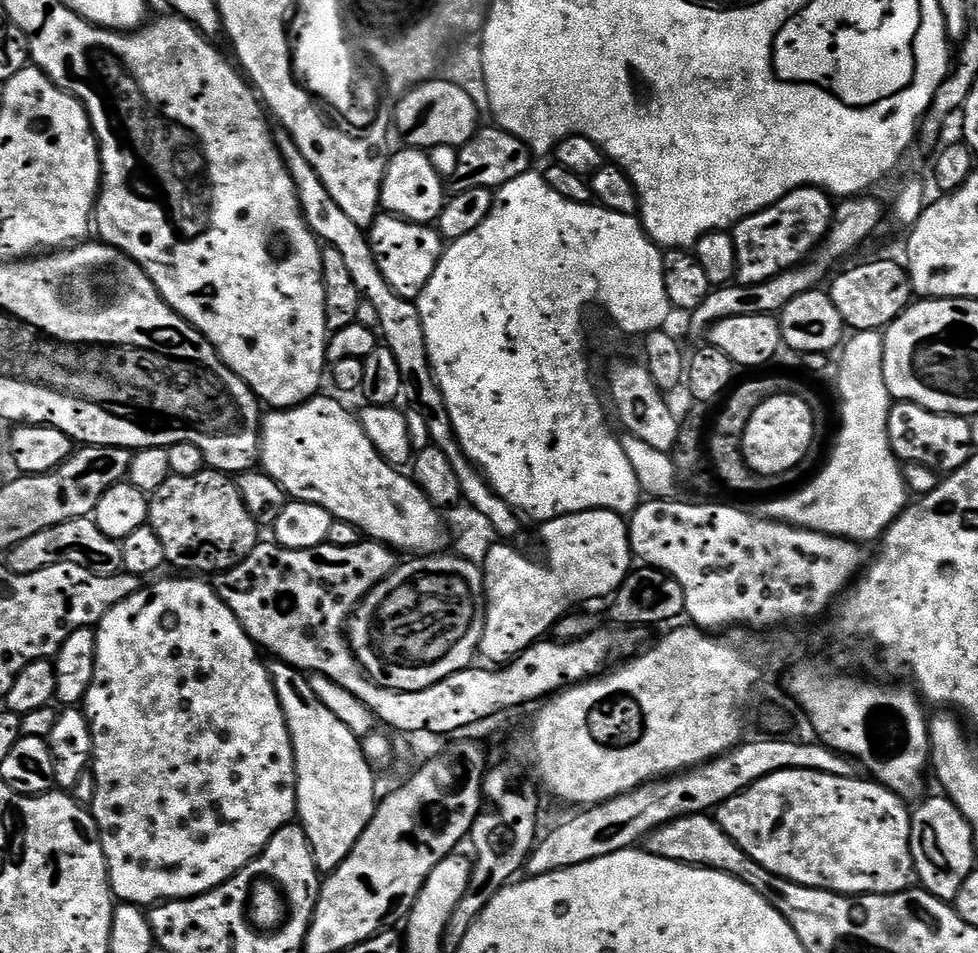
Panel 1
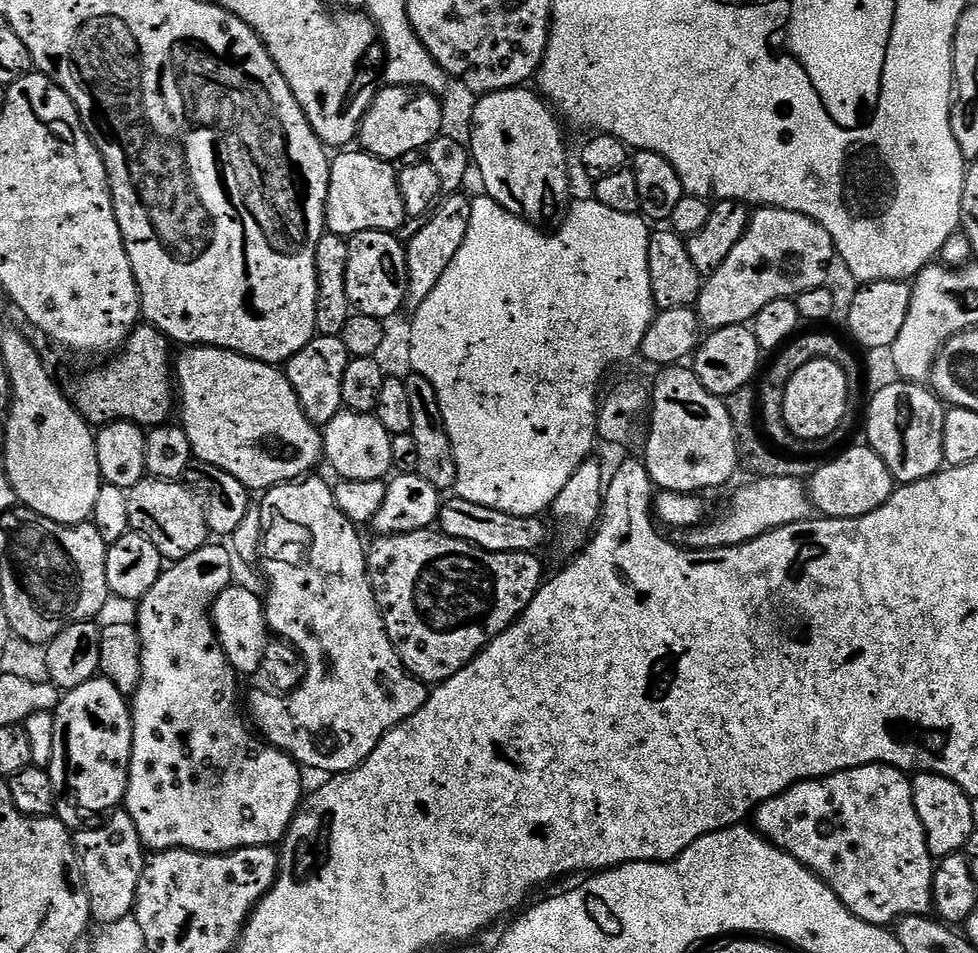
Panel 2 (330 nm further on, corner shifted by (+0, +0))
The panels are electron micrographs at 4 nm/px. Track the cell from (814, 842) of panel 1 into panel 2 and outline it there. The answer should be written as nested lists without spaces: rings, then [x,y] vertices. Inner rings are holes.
[[[867,764],[861,768],[835,772],[832,776],[823,776],[821,780],[803,780],[802,783],[796,784],[782,794],[778,794],[758,805],[754,813],[754,827],[771,844],[778,846],[786,854],[798,858],[798,862],[805,864],[816,877],[822,882],[826,882],[826,886],[830,886],[830,890],[834,890],[834,894],[842,902],[842,906],[846,906],[846,910],[850,914],[862,918],[862,922],[892,926],[895,925],[897,920],[907,916],[928,916],[933,911],[932,873],[934,871],[934,858],[928,849],[922,822],[916,813],[914,798],[912,797],[911,779],[901,769],[891,768],[888,764]]]

